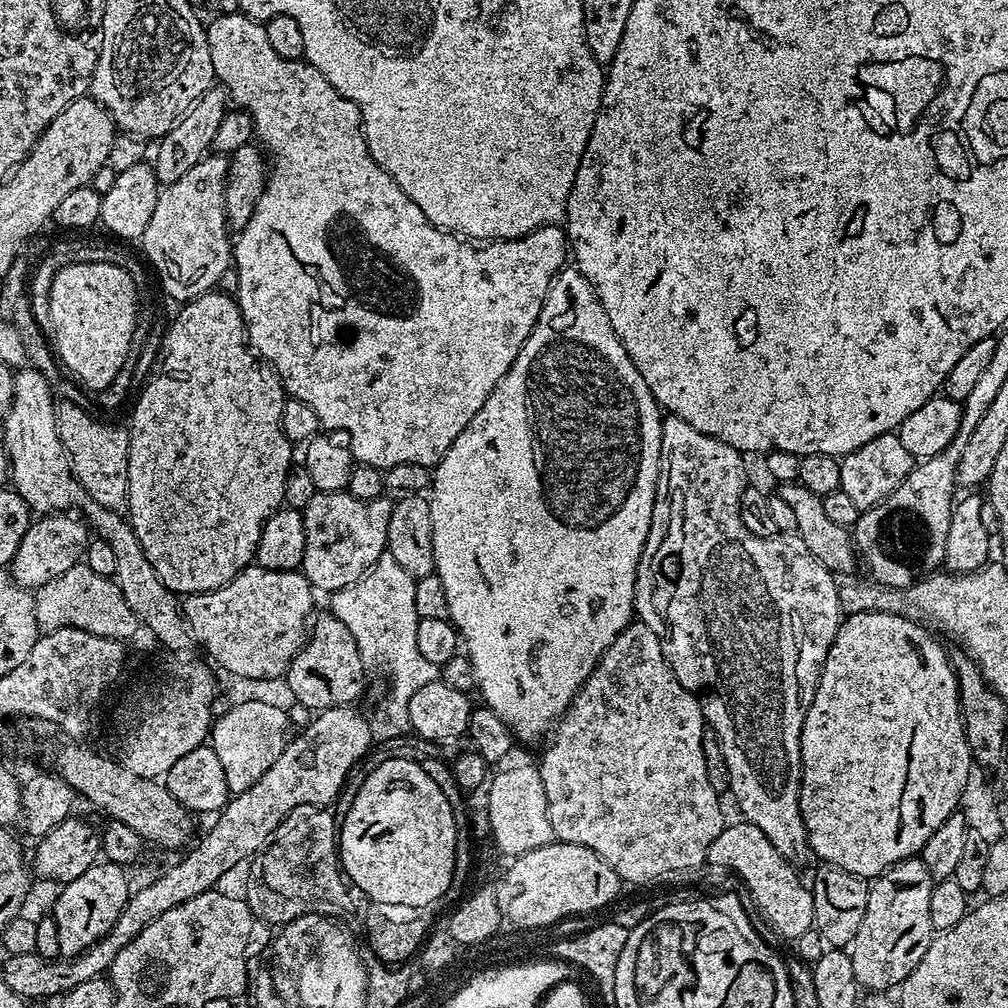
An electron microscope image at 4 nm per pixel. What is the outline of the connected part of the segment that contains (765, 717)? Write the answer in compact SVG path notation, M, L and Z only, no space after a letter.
M665 415L660 422L660 473L656 479L656 501L654 502L654 510L652 511L652 525L648 531L648 537L644 543L644 549L640 555L640 565L636 571L636 607L634 609L635 615L638 617L639 623L650 626L650 630L654 630L654 634L658 638L658 642L662 646L662 654L666 658L666 662L670 666L670 670L674 670L674 678L678 678L678 682L688 692L696 695L696 700L700 703L700 709L704 715L707 727L712 728L716 731L716 736L720 739L720 752L724 755L724 764L728 767L728 784L732 787L732 792L736 795L736 804L740 807L740 812L747 823L758 826L758 830L762 830L762 834L766 834L766 838L770 838L770 842L774 846L774 850L778 850L778 854L782 854L782 858L786 858L790 861L793 868L799 870L801 873L808 874L813 871L814 868L814 857L812 854L812 847L808 841L808 835L806 834L806 826L802 822L802 814L800 813L800 735L802 734L802 726L804 725L804 719L808 710L800 710L798 706L806 706L802 704L802 700L798 698L796 694L796 684L794 684L794 662L792 662L792 650L794 650L794 644L792 644L792 618L794 614L798 612L800 616L800 622L806 622L816 618L816 622L820 624L820 632L822 632L822 642L826 640L833 640L838 634L840 629L840 621L842 619L842 613L839 606L839 587L837 577L826 570L826 566L822 566L822 562L818 562L818 558L814 558L814 554L810 554L810 550L806 550L806 542L802 542L802 538L795 534L777 534L770 538L758 538L754 534L750 534L750 530L746 530L746 526L742 526L742 514L740 513L740 499L744 493L746 487L746 481L744 481L744 460L745 457L734 447L730 446L726 442L722 442L718 438L713 436L707 436L702 434L698 430L694 430L694 426L690 426L690 422L682 422L682 418L677 416Z

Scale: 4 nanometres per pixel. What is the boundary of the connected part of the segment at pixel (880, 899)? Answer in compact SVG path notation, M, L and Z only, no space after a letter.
M919 858L898 862L871 881L866 914L850 945L854 978L861 989L883 993L899 989L914 966L922 962L922 954L926 954L934 939L930 922L933 883Z

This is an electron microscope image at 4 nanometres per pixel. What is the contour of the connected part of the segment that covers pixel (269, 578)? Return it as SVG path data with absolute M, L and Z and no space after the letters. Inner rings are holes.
M251 564L244 568L238 575L225 584L222 588L217 588L210 592L198 592L187 595L182 602L184 610L184 620L188 624L189 632L192 633L193 639L212 656L213 660L218 662L229 675L246 677L246 678L280 678L283 677L295 659L297 653L304 648L304 644L310 635L310 623L314 614L312 606L314 604L315 591L312 584L306 579L301 571L272 571L262 568L260 565Z

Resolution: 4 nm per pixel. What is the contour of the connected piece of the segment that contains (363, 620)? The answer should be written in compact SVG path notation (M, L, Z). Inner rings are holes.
M385 551L380 555L378 562L356 584L343 588L338 592L331 593L331 613L345 623L346 628L358 642L360 656L366 662L372 663L386 676L390 682L390 701L386 704L386 714L393 728L400 732L410 732L412 727L411 701L426 685L439 679L440 668L427 661L422 654L418 654L418 622L417 614L417 588L416 580L399 566L392 554Z

